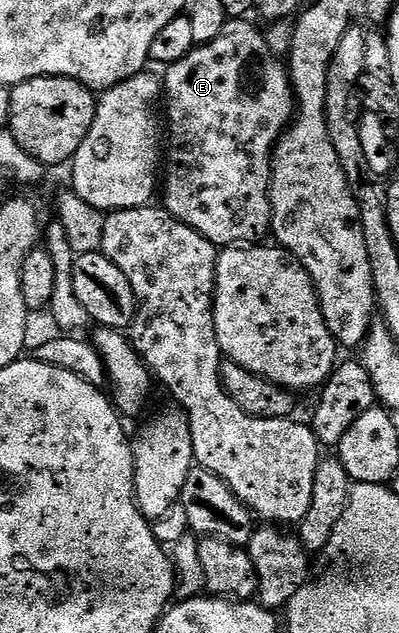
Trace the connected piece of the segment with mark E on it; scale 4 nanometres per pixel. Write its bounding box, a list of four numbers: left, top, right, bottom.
[162,19,294,247]

